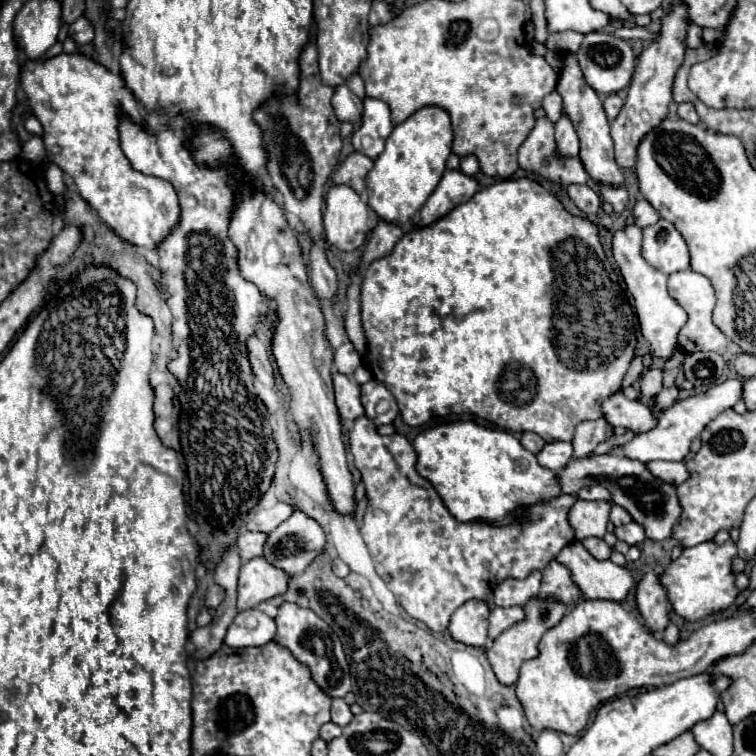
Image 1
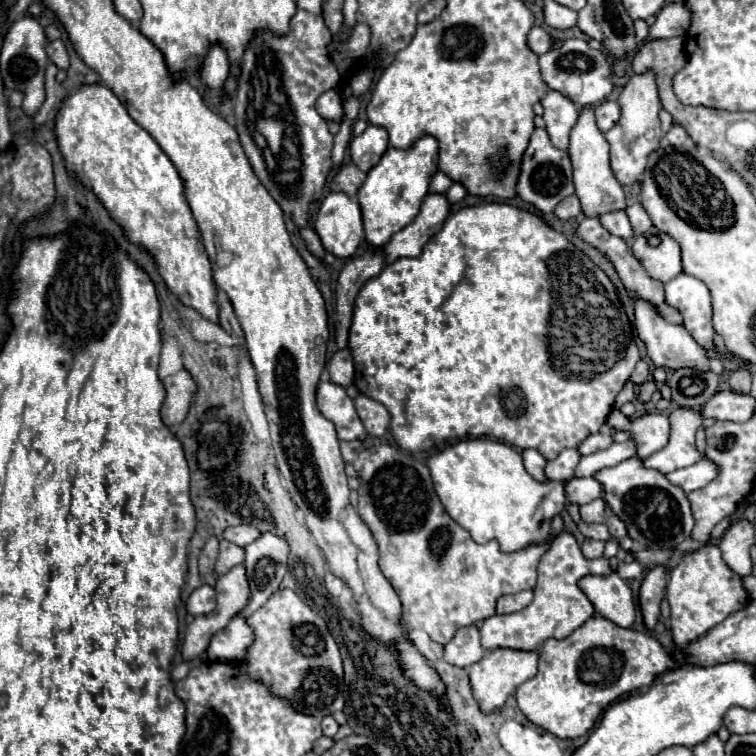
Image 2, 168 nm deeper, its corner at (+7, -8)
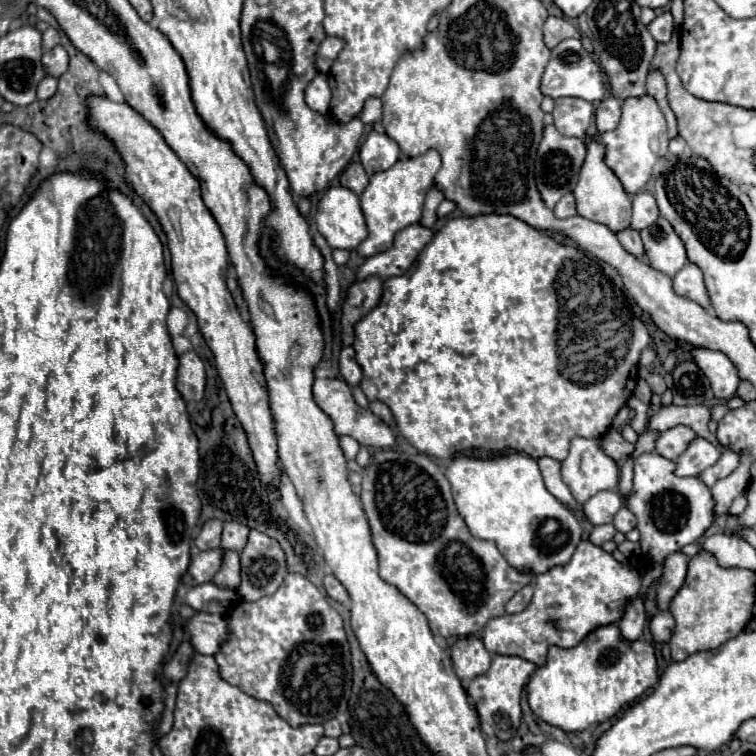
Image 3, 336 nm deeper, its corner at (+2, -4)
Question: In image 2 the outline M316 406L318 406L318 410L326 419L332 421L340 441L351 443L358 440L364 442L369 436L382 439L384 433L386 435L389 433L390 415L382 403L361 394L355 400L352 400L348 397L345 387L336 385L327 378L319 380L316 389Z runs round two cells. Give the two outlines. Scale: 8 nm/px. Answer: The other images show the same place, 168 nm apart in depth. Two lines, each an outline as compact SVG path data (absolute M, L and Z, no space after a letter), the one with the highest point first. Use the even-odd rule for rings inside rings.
M327 378L319 380L316 406L326 419L332 421L340 441L364 442L369 437L356 411L354 400L348 397L345 387L336 385Z
M361 394L355 398L354 403L368 436L382 439L384 433L388 435L390 415L382 403Z

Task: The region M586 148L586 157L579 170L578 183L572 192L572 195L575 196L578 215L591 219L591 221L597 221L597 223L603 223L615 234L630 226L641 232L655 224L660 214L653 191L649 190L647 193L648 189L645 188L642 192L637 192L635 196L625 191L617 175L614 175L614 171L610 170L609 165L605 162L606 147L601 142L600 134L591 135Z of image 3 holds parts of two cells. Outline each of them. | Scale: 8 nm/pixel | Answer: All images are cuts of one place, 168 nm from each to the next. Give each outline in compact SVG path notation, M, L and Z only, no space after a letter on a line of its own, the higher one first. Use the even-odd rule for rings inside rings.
M600 134L591 135L586 148L586 157L583 166L579 170L578 183L572 192L572 195L575 196L577 213L581 217L591 219L591 221L603 223L617 234L621 229L630 227L632 195L625 191L617 175L614 175L614 171L610 170L609 165L605 162L606 147L601 142Z
M645 188L642 192L637 192L632 196L632 218L630 226L636 231L640 231L655 224L659 219L659 208L657 206L653 191Z

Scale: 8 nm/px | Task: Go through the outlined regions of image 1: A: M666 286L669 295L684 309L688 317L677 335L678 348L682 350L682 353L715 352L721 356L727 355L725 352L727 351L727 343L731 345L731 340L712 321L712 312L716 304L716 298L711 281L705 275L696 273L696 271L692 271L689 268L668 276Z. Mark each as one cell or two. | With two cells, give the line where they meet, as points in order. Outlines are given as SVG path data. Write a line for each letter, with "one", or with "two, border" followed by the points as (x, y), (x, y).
A: one

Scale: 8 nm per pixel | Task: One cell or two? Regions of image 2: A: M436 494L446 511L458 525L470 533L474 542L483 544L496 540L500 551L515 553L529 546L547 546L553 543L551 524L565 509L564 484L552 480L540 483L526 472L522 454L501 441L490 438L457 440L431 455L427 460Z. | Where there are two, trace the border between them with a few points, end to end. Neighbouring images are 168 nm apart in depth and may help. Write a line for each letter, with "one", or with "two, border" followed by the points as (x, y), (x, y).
A: one

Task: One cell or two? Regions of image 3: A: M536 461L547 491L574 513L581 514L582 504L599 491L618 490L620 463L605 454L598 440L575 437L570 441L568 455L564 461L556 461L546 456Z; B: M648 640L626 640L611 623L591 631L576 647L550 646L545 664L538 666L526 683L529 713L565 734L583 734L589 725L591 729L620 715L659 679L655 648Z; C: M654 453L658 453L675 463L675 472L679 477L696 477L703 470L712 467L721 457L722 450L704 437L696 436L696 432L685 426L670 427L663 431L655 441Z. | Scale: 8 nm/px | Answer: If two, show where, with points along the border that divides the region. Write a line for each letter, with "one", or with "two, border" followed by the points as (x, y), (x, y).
A: two, border (561, 462), (560, 474), (562, 480), (581, 504)
B: one
C: two, border (696, 438), (685, 448), (674, 460)

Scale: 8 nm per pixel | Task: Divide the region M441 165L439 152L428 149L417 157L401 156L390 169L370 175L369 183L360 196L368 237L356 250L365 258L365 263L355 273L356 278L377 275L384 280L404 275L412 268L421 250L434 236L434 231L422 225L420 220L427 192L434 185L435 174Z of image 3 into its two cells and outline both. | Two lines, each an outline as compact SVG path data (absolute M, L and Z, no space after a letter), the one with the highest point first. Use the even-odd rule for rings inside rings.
M428 149L417 157L401 156L390 169L370 175L369 183L360 196L368 237L358 245L358 255L366 259L390 249L398 231L420 223L427 192L434 185L435 174L441 165L439 152Z
M413 223L398 231L390 249L377 253L365 259L355 273L358 279L365 279L373 275L387 279L397 275L404 275L410 270L427 243L430 243L434 231L420 223Z

